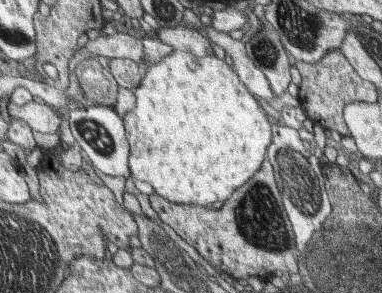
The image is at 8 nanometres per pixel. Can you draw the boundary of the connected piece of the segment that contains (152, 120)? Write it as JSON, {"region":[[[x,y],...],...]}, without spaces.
{"region":[[[176,48],[169,55],[166,55],[157,63],[150,65],[144,73],[142,84],[135,89],[136,108],[128,112],[124,116],[124,126],[128,134],[128,142],[130,144],[130,160],[131,177],[150,184],[156,194],[163,196],[166,200],[177,202],[178,205],[200,205],[209,206],[216,202],[226,202],[230,196],[244,186],[252,176],[262,169],[264,161],[267,160],[266,152],[268,146],[274,140],[272,129],[274,128],[274,120],[276,116],[265,106],[263,101],[258,98],[242,81],[240,75],[234,66],[230,66],[224,61],[222,55],[203,55],[191,51],[184,51],[182,48]]]}

